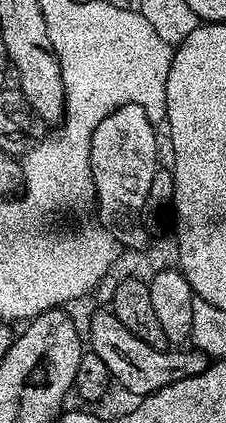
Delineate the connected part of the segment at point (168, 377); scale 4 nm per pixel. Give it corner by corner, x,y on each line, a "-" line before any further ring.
103,309
92,317
89,347
97,353
97,357
101,357
101,361
105,361
112,380
118,386
120,383
125,390
132,391
135,397
151,395
165,389
165,385
173,385
185,377
193,377
209,365
207,354
198,349
183,352
183,349
160,349
145,345
145,341
129,333
129,329
125,329
125,325
121,325
121,321
117,321
117,317
109,309

